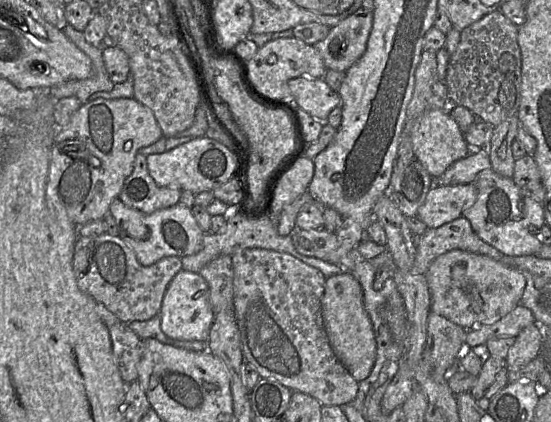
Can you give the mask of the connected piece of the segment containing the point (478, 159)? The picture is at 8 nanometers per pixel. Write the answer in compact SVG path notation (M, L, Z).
M469 146L470 154L454 162L442 175L433 178L437 186L453 186L474 183L479 173L491 169L487 147Z

